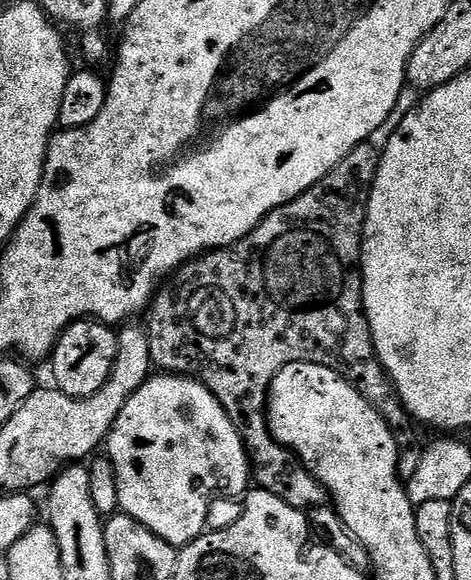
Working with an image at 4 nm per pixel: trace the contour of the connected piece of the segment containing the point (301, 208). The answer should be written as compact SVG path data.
M371 141L355 146L341 162L334 164L334 168L321 182L314 184L309 190L302 192L284 206L271 210L242 240L238 240L233 246L224 246L221 250L207 251L199 255L195 260L184 263L179 270L175 271L176 287L173 288L172 294L168 291L168 288L161 289L157 293L150 307L152 319L146 322L153 367L160 372L187 376L200 381L218 400L218 404L222 404L222 408L230 416L230 420L234 424L234 428L248 453L250 474L255 485L259 489L286 500L286 504L290 504L290 508L298 508L305 512L317 510L318 507L325 505L329 501L328 489L305 468L303 462L300 461L300 457L292 450L287 450L268 429L268 419L266 417L268 391L272 381L278 376L278 372L282 372L282 368L286 364L294 364L295 362L322 364L358 384L358 389L366 401L377 408L383 407L383 402L393 401L394 398L392 380L381 366L380 361L375 357L376 349L372 343L372 333L368 327L368 318L364 314L364 275L360 269L360 256L364 249L364 221L368 215L368 198L372 194L372 185L380 167L380 156L381 151L374 149Z

